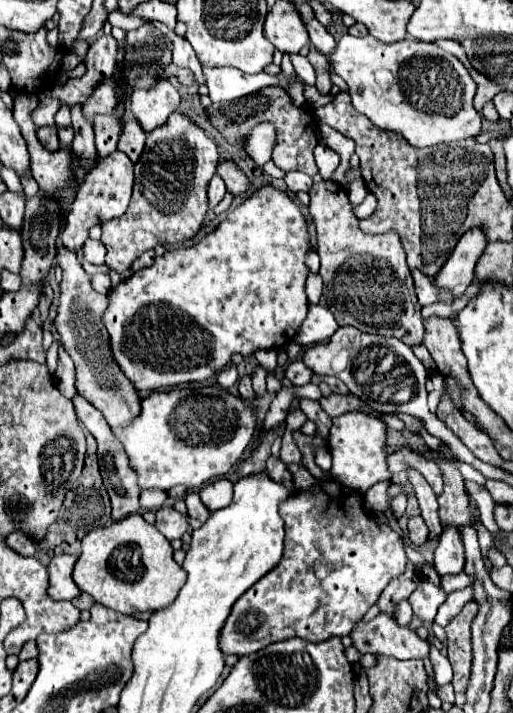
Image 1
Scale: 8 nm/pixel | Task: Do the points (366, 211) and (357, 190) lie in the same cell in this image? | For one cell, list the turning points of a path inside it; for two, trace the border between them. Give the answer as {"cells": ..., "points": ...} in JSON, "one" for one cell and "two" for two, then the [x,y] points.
{"cells":"two","points":[[353,208],[360,205],[360,203],[364,201],[366,195],[368,195],[369,192]]}

